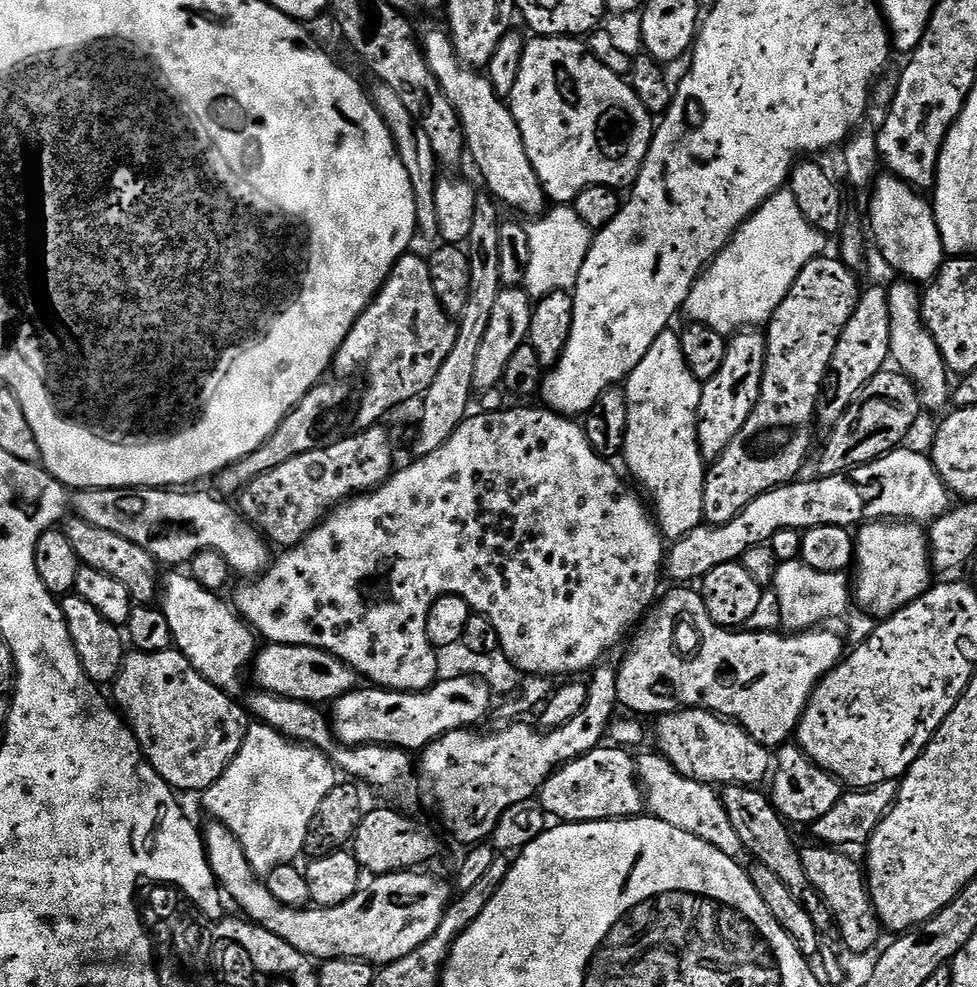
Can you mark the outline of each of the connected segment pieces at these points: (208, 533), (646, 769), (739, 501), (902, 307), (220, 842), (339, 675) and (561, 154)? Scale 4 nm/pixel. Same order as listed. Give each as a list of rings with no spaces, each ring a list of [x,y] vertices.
[[[85,488],[77,491],[76,512],[79,519],[90,522],[90,526],[98,526],[110,530],[110,534],[118,534],[146,550],[157,565],[184,564],[192,561],[199,552],[217,552],[228,563],[229,569],[240,578],[256,578],[267,569],[270,563],[269,545],[263,536],[240,515],[235,507],[223,504],[204,492],[196,490],[169,490],[166,488]]]
[[[659,754],[639,757],[638,779],[644,793],[646,812],[651,819],[686,830],[686,834],[694,834],[694,838],[702,838],[702,842],[714,846],[714,850],[722,850],[726,858],[737,862],[745,859],[742,838],[738,838],[734,831],[734,825],[726,815],[726,806],[722,806],[720,801],[720,792],[713,785],[678,774],[668,759]]]
[[[821,254],[815,256],[798,274],[794,286],[790,286],[790,294],[774,310],[772,319],[766,325],[766,358],[762,386],[758,394],[758,402],[746,418],[746,426],[738,430],[734,440],[722,450],[717,460],[707,465],[704,474],[704,493],[702,494],[702,510],[704,524],[725,524],[730,522],[754,498],[766,494],[783,484],[793,483],[801,475],[804,459],[812,448],[812,423],[818,420],[818,405],[824,381],[828,375],[828,367],[832,361],[834,350],[838,346],[838,338],[850,318],[854,314],[854,306],[860,301],[861,285],[856,285],[857,273],[844,265],[844,261],[835,255]]]
[[[899,283],[887,289],[891,363],[912,381],[921,409],[929,408],[932,412],[938,411],[939,408],[947,409],[954,388],[951,383],[948,385],[950,379],[948,367],[934,338],[928,333],[928,327],[924,324],[921,293],[915,283]]]
[[[215,822],[203,825],[202,837],[204,840],[204,851],[208,854],[208,865],[216,876],[216,883],[220,885],[223,895],[229,901],[233,900],[241,908],[243,915],[261,928],[270,930],[270,934],[278,934],[282,942],[290,942],[294,950],[298,950],[303,956],[307,956],[316,962],[326,960],[363,960],[364,963],[373,966],[383,966],[394,962],[398,958],[406,958],[410,950],[418,950],[434,930],[442,922],[445,912],[450,907],[450,895],[444,884],[439,884],[432,876],[424,876],[423,871],[413,870],[411,872],[391,872],[385,876],[375,877],[372,885],[354,894],[342,906],[333,908],[318,908],[309,906],[307,908],[287,908],[274,894],[270,894],[267,883],[258,881],[257,873],[252,871],[248,864],[240,843],[224,826]]]
[[[268,644],[261,647],[250,665],[250,676],[251,672],[259,691],[317,706],[331,705],[333,700],[353,691],[358,684],[358,677],[348,664],[343,664],[339,658],[320,648],[301,644]]]
[[[580,38],[529,39],[510,107],[545,197],[560,206],[571,205],[576,195],[590,186],[616,188],[623,180],[631,181],[652,141],[653,117],[634,94],[631,83],[602,66]]]

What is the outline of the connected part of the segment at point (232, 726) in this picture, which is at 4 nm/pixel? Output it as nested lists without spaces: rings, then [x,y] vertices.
[[[129,651],[110,692],[114,697],[115,707],[138,742],[140,753],[149,766],[177,793],[202,794],[210,786],[214,786],[214,782],[222,778],[226,766],[230,766],[244,741],[246,723],[244,724],[245,713],[242,708],[240,713],[239,706],[232,704],[233,697],[218,686],[206,682],[206,678],[202,678],[202,674],[198,674],[198,670],[194,670],[194,666],[190,666],[190,662],[178,651]]]

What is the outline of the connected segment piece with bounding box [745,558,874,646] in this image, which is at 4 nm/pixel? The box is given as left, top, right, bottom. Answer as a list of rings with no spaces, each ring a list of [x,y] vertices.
[[[799,558],[777,563],[771,591],[765,591],[757,609],[754,610],[753,617],[745,624],[745,629],[766,632],[781,628],[785,633],[795,634],[827,625],[824,624],[827,620],[844,620],[849,615],[847,643],[852,646],[860,644],[866,638],[870,638],[874,620],[868,613],[854,610],[854,592],[850,587],[849,577],[848,580],[846,577],[844,572],[814,570]]]

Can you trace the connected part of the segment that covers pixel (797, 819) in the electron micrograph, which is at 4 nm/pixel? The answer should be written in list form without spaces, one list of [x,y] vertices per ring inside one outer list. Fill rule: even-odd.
[[[789,742],[779,749],[778,763],[770,776],[770,799],[776,813],[783,816],[789,825],[804,824],[811,826],[822,818],[822,814],[834,806],[842,795],[842,785],[836,777],[822,770],[795,743]]]

